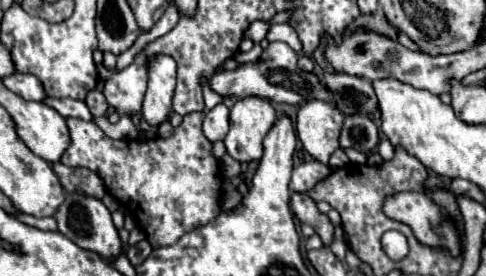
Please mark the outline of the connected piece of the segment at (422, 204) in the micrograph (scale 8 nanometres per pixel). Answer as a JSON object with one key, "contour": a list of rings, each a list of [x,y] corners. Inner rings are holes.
{"contour":[[[406,190],[406,192],[398,192],[398,194],[392,194],[384,200],[382,204],[382,210],[388,218],[396,220],[396,222],[402,222],[406,226],[410,226],[412,234],[418,238],[418,242],[422,242],[424,246],[432,246],[432,248],[438,248],[438,250],[448,250],[450,256],[462,256],[462,246],[460,246],[460,234],[454,230],[454,228],[448,228],[444,226],[444,216],[442,216],[442,208],[430,198],[430,194],[426,192],[412,192],[412,190]]]}

